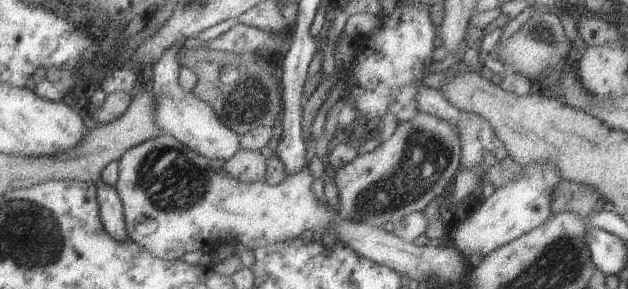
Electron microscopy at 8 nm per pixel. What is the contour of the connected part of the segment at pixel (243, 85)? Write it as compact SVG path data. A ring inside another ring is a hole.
M180 49L178 63L182 69L190 69L196 73L196 87L192 89L198 101L206 101L212 111L218 115L222 125L232 129L236 135L244 135L256 127L274 127L278 117L278 63L262 61L266 57L254 53L226 53L226 51L210 51L210 49ZM272 63L272 65L268 65ZM242 67L242 75L238 69ZM274 75L274 77L272 77Z

